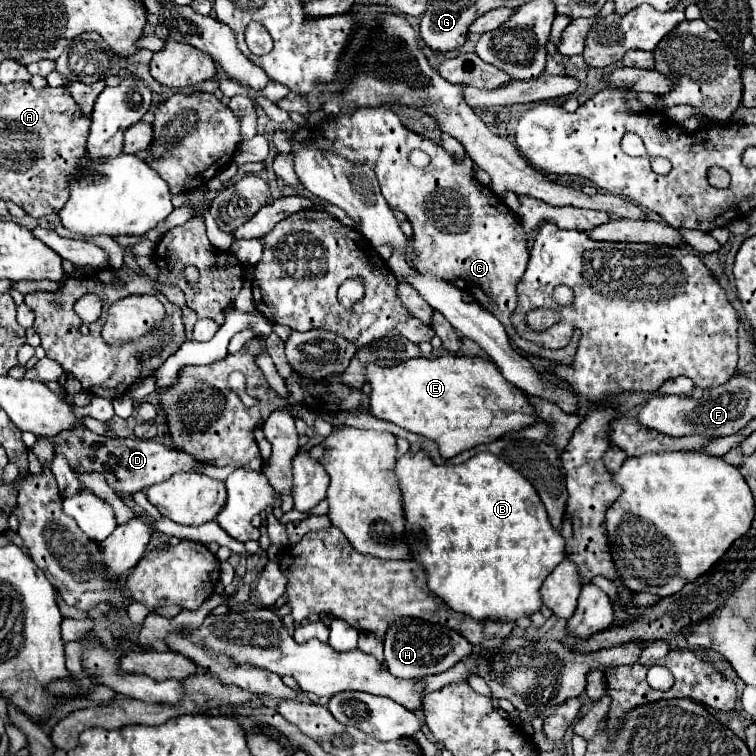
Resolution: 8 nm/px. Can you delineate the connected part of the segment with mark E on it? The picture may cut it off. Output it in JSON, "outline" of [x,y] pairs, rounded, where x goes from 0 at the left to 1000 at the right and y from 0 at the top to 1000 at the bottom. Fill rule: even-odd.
{"outline":[[[583,468],[573,476],[544,474],[517,487],[485,481],[483,500],[491,511],[491,548],[573,582],[586,608],[626,590],[647,587],[668,571],[694,566],[708,556],[708,542],[697,534],[694,521],[673,508],[652,479],[626,471]]]}

